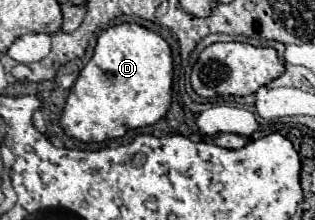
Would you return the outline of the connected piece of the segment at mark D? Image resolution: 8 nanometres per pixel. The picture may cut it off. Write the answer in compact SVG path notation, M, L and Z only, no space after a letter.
M119 24L101 32L89 64L81 70L61 112L61 128L81 142L105 142L131 128L155 124L171 106L173 58L169 44L139 24Z

